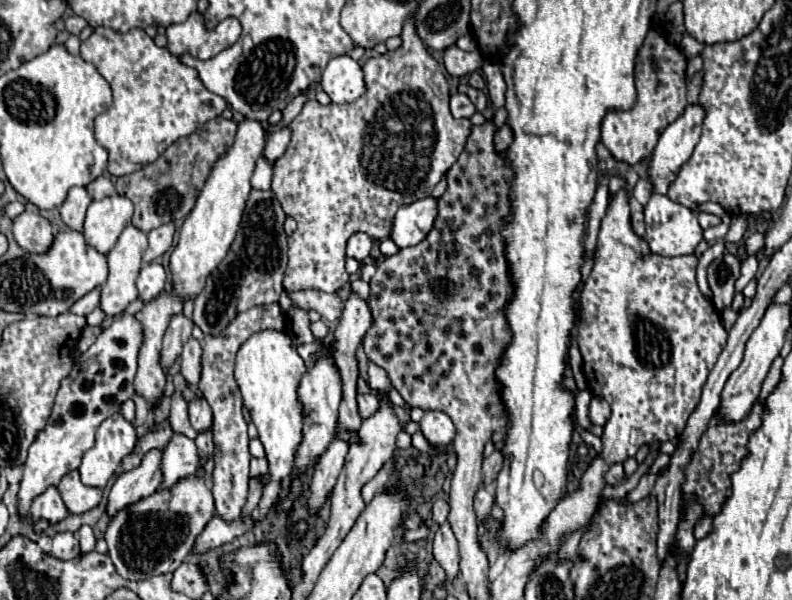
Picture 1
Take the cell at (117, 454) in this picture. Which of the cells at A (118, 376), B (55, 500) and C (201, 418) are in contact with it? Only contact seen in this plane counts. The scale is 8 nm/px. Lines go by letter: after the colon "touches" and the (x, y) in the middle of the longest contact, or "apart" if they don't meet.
A: touches (94, 437)
B: apart
C: apart

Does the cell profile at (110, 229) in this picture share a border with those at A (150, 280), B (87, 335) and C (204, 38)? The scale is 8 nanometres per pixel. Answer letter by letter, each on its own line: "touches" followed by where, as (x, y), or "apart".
A: apart
B: apart
C: apart

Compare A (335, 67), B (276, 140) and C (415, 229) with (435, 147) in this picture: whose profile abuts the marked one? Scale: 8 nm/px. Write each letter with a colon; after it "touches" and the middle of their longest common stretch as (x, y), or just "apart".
A: touches (360, 96)
B: touches (287, 145)
C: touches (403, 205)

